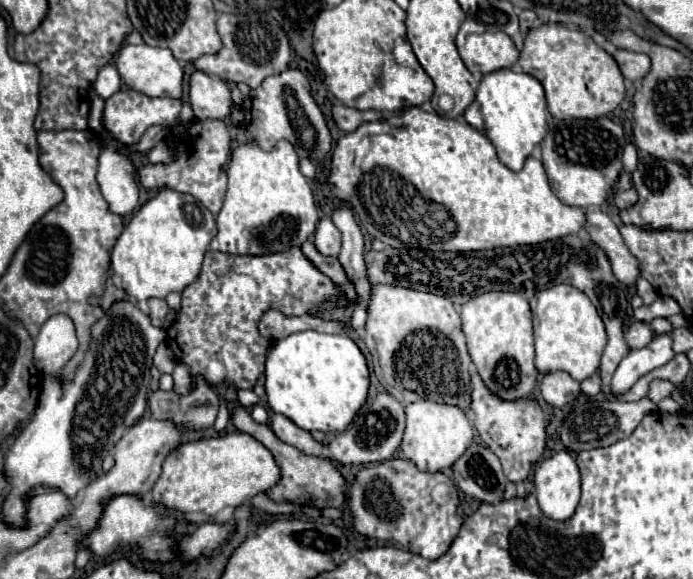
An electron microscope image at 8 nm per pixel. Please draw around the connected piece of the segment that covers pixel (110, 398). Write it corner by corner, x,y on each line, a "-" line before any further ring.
118,301
112,305
108,321
96,323
92,327
92,347
84,359
84,365
78,367
72,383
64,383
58,377
46,377
44,389
38,399
36,413
28,427
16,437
12,449
4,459
4,477
10,483
10,491
2,499
2,519
10,527
26,527
28,519
28,497
36,487
50,487
62,491
68,499
74,499
80,489
84,489
102,469
102,459
118,443
126,427
136,423
146,409
146,395
150,389
150,367
156,347
164,341
166,331
154,327
134,301

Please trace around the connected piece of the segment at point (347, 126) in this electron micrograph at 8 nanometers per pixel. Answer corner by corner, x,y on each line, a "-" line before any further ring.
336,103
332,107
332,117
334,117
338,129
342,129
346,133
354,131
356,127
360,127
366,121
380,121
380,119
384,119
384,115
378,113
378,111
358,111
358,109
352,109
352,107
344,107
340,103

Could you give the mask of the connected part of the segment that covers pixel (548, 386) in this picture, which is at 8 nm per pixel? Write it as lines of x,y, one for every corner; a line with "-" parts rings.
566,371
544,375
544,379
540,381
540,391
544,401
554,407
564,407
566,403
572,403
582,393
580,383
572,379

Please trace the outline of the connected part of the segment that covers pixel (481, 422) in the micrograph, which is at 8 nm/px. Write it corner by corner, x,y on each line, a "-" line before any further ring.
472,375
472,387
472,411
476,415
476,429
482,441
498,455
504,467
504,475
512,483
524,481
546,447
546,427
540,405
532,399
522,399
520,403
504,403
484,387
478,375

